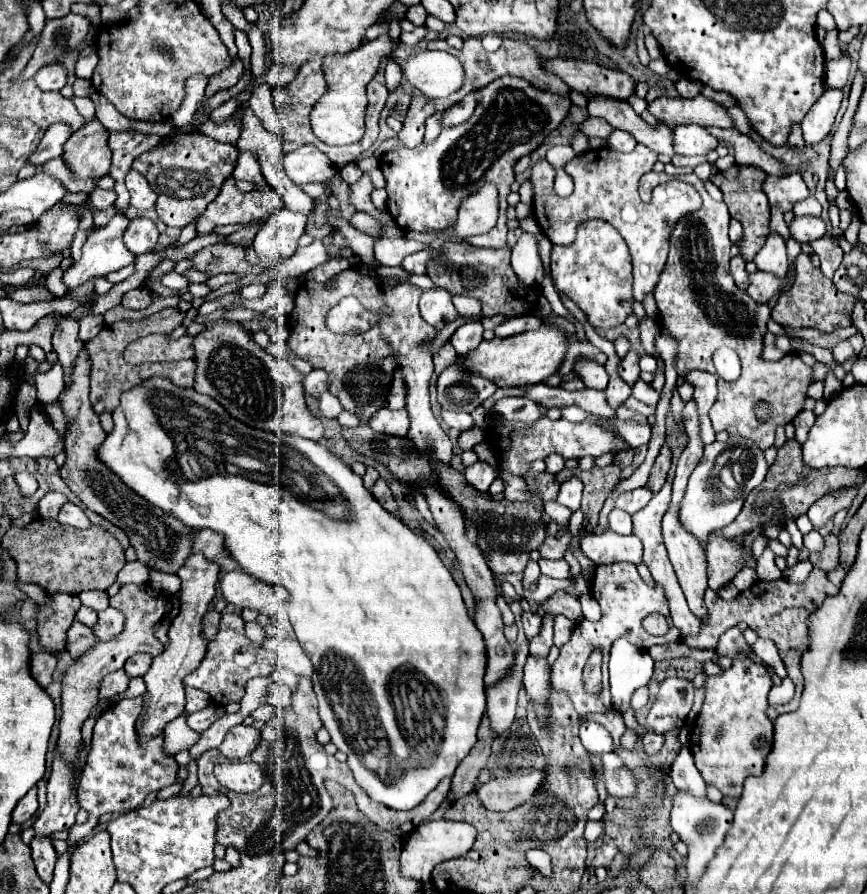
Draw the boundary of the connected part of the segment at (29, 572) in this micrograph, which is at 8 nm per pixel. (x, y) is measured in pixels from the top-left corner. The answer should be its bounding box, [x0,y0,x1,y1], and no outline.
[2,517,124,595]

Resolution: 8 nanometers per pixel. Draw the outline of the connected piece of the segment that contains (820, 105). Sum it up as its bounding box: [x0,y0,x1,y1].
[802,89,842,143]

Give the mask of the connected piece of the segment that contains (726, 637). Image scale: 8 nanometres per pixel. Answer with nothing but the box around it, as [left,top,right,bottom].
[716,627,748,657]

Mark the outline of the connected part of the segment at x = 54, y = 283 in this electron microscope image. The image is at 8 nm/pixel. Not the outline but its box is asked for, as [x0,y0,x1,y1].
[46,267,67,293]

